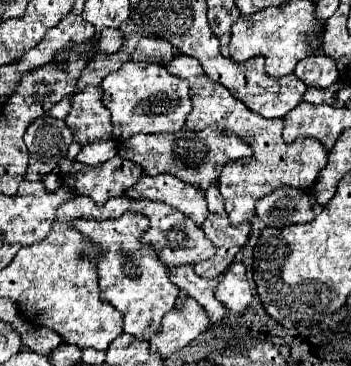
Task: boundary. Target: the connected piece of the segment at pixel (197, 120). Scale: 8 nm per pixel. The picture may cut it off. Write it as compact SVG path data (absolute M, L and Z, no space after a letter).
M174 56L170 64L166 64L166 70L178 78L184 78L190 84L192 94L192 112L186 118L186 126L190 130L198 128L218 128L218 132L230 132L238 136L240 140L246 140L250 148L254 148L250 158L242 160L230 160L224 164L222 174L218 178L218 188L226 204L226 212L232 224L240 222L252 222L256 216L256 202L276 190L278 186L292 186L292 188L308 188L320 174L320 170L328 162L328 152L318 144L318 140L310 138L298 138L294 142L284 142L282 128L284 120L266 120L264 116L258 116L256 112L250 112L240 100L232 100L232 94L222 86L212 82L204 72L198 60L190 56Z

